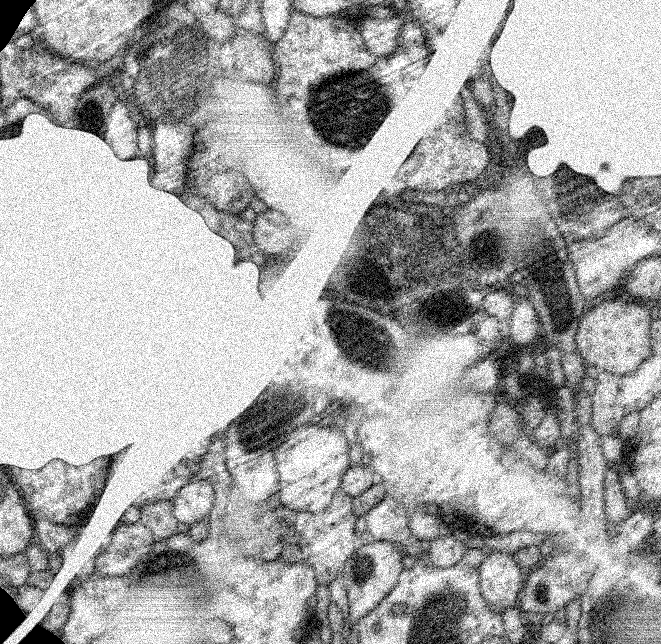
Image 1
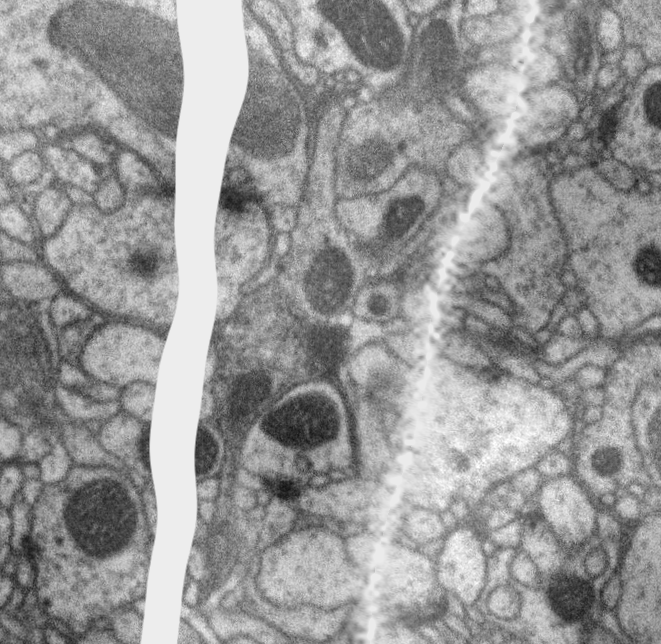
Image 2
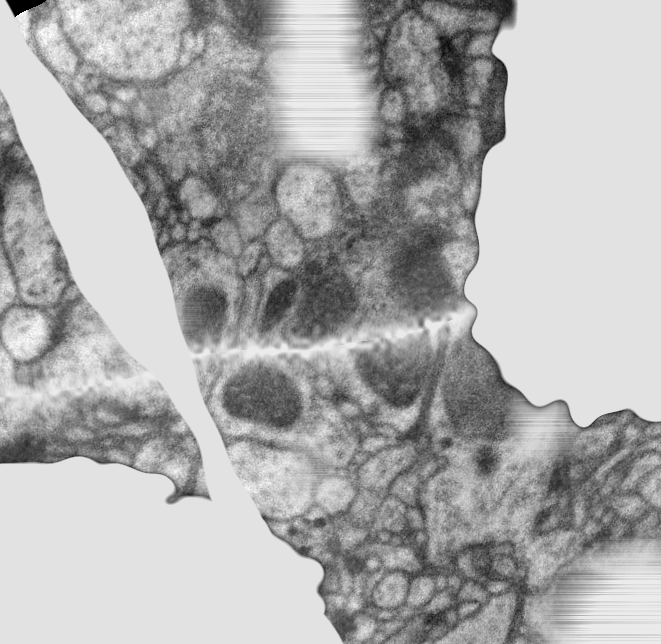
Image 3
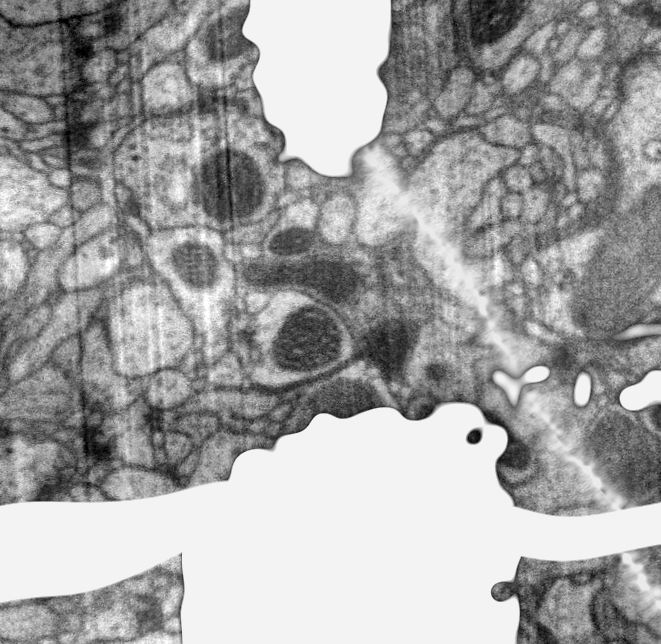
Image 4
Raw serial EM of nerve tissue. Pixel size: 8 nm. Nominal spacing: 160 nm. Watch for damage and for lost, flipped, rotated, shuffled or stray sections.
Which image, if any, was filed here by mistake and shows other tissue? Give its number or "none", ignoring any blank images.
none

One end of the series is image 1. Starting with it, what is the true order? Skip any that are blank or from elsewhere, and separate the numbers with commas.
1, 2, 4, 3

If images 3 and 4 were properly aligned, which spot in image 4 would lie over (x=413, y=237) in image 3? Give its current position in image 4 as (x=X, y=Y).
(x=426, y=292)

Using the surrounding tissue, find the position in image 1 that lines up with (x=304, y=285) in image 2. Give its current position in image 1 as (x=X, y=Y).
(x=465, y=243)

